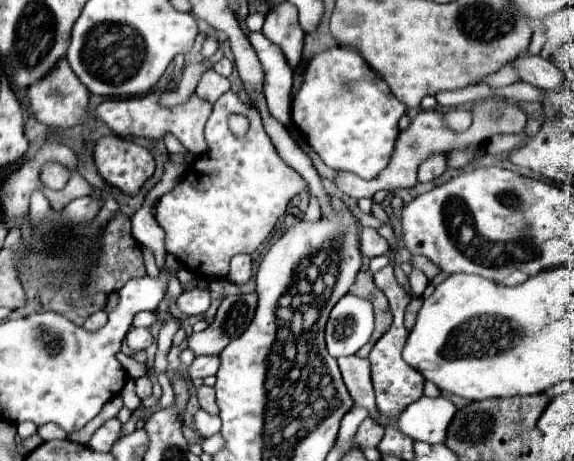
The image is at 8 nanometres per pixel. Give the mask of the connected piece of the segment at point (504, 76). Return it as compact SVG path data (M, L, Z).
M509 62L509 64L503 66L501 70L489 74L489 86L491 86L491 88L501 88L501 86L507 86L507 84L517 82L517 76L515 76L515 70L513 70L511 64L513 64L513 62Z

